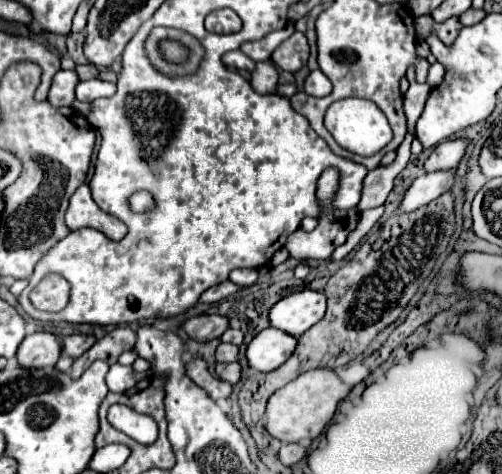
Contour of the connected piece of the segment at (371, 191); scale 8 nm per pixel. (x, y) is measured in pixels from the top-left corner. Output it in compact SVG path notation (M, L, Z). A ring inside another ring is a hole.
M406 134L402 146L398 148L398 156L390 166L378 166L376 170L368 172L364 182L362 182L362 198L358 202L358 210L370 210L370 208L378 208L386 202L386 196L392 190L392 182L394 178L402 172L402 168L408 164L410 160L410 142L414 140L414 136Z

